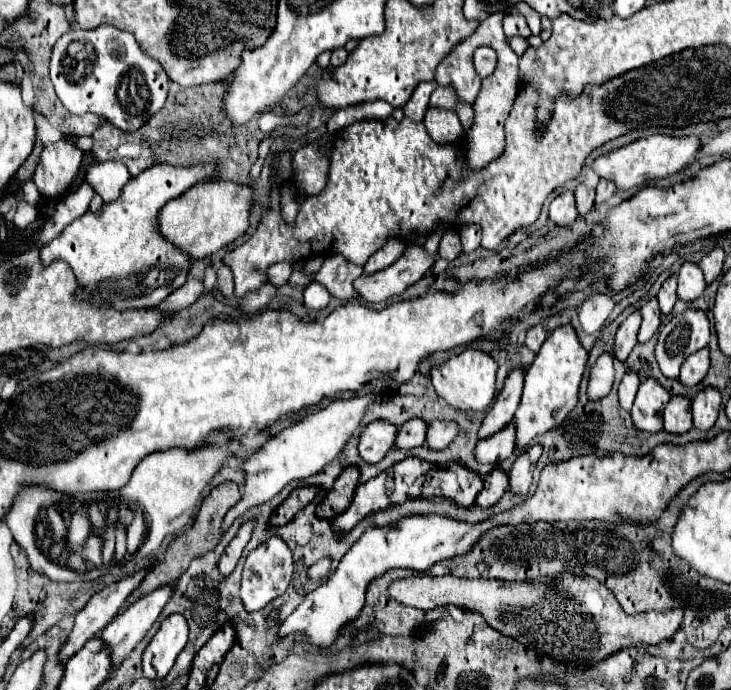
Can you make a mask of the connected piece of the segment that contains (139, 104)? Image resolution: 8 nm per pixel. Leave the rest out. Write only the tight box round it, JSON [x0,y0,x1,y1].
[51,25,169,131]

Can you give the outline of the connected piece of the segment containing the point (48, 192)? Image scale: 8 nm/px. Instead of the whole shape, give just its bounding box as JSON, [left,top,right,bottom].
[33,141,83,199]

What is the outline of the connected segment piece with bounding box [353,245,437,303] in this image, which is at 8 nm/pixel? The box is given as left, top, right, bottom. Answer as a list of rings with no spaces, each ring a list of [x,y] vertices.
[[[409,245],[397,263],[385,267],[385,271],[361,275],[353,285],[367,303],[381,303],[391,295],[401,295],[409,285],[419,281],[435,261],[437,257],[429,255],[425,247]]]

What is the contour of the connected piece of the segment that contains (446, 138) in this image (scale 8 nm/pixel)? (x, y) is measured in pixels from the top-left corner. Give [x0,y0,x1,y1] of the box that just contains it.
[423,105,465,145]

